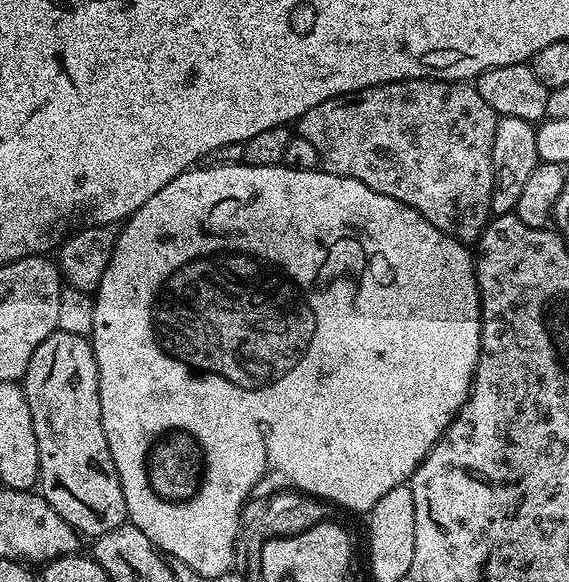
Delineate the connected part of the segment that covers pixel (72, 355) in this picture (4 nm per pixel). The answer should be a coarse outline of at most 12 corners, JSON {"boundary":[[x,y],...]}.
{"boundary":[[86,336],[23,380],[39,494],[82,536],[126,522]]}

